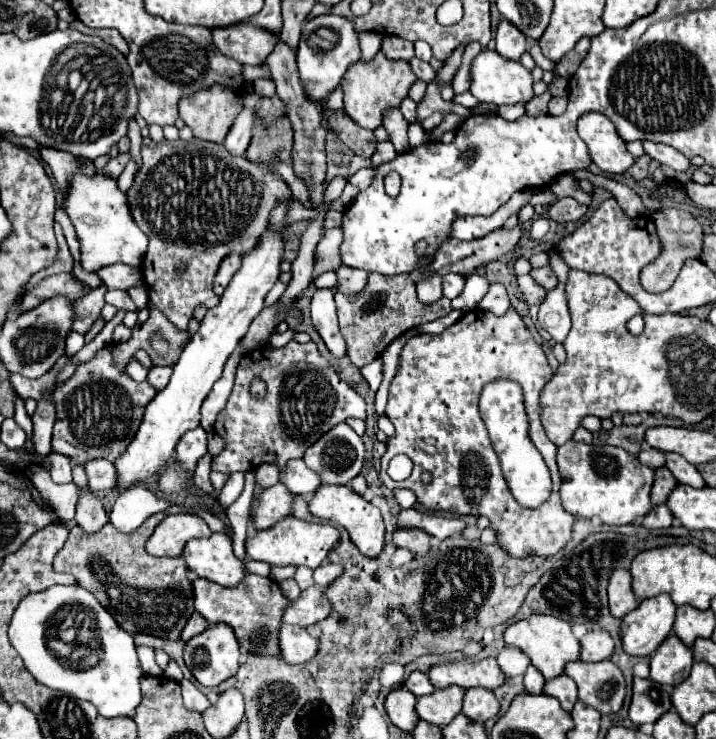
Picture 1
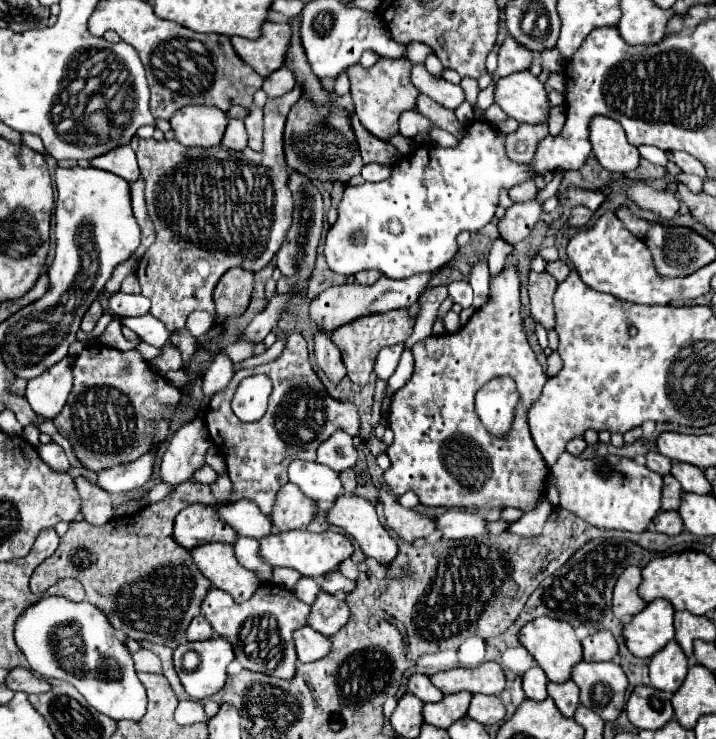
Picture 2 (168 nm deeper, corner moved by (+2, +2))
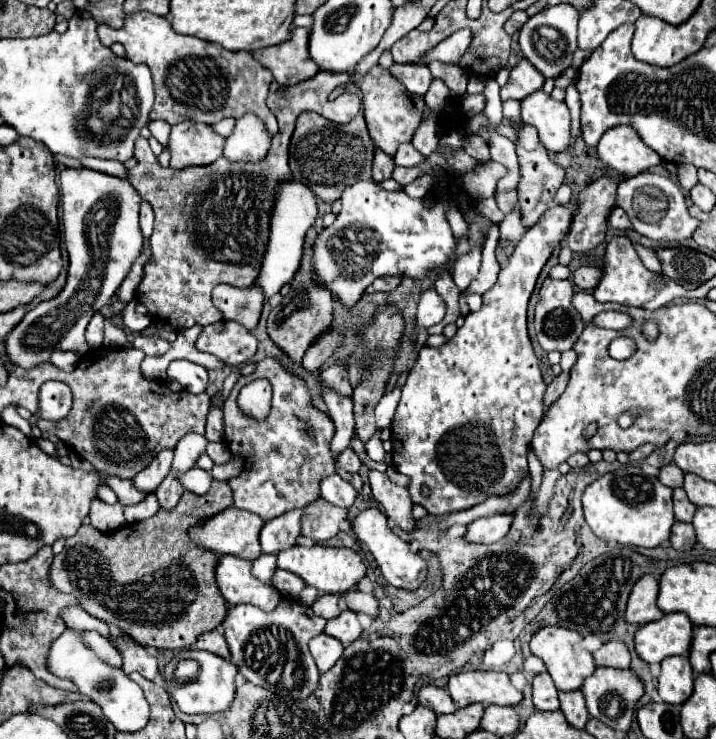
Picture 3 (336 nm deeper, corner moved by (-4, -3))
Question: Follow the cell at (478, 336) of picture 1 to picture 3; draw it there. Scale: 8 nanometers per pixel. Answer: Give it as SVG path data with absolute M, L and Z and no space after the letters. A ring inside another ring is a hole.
M551 205L547 209L547 213L533 225L529 227L529 231L521 237L521 241L515 245L513 253L509 255L507 263L501 267L499 271L499 279L497 283L483 295L483 307L477 311L477 313L469 313L465 317L465 323L461 329L457 329L455 337L449 339L447 343L439 345L439 347L421 347L419 351L419 359L415 363L415 367L411 369L405 385L403 385L403 393L401 393L401 399L399 399L399 405L397 405L397 411L395 411L395 417L393 417L393 423L391 423L391 443L393 443L393 453L391 453L391 459L393 459L393 467L407 475L411 479L411 485L409 485L409 493L411 493L411 499L413 503L421 505L427 509L427 513L431 515L449 515L449 513L457 513L457 511L463 511L463 509L471 509L479 503L483 503L489 495L505 495L505 493L511 493L519 483L521 479L527 475L527 449L531 445L531 439L533 439L533 431L537 429L539 421L543 419L543 393L545 393L545 383L543 383L543 377L541 377L541 369L539 369L539 361L533 353L533 347L531 347L531 339L527 335L527 305L529 305L529 299L533 295L533 289L535 289L535 283L537 283L537 277L543 269L543 265L547 263L547 259L551 257L553 249L561 245L561 241L567 237L569 233L569 227L571 227L571 221L573 221L573 215L575 215L575 209L569 207L569 205ZM427 485L431 489L431 495L429 497L423 497L421 495L421 487Z

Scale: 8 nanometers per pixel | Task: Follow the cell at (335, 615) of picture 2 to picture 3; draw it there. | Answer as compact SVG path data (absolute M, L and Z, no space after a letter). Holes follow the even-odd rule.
M345 609L337 619L327 621L325 633L339 639L343 643L343 647L347 647L347 645L351 645L351 641L355 641L363 633L363 629L359 625L357 615L353 611Z

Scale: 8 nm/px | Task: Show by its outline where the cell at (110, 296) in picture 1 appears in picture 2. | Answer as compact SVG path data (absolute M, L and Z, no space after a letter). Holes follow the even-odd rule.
M115 292L109 298L109 310L115 316L143 316L149 312L149 306L151 306L151 300L145 296Z

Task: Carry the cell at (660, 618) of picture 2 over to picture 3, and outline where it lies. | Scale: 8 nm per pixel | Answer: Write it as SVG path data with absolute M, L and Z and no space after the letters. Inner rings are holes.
M663 615L659 621L651 621L637 631L637 655L645 663L661 663L665 657L685 655L691 647L691 631L693 623L687 615Z

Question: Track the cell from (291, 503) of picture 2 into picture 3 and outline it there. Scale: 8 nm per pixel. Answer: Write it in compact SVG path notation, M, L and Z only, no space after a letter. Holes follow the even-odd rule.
M319 499L305 507L301 529L305 537L311 537L313 541L323 543L339 533L339 525L345 519L347 519L347 509Z

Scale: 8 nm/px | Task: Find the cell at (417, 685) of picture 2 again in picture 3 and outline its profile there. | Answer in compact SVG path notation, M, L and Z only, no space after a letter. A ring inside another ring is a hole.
M435 685L421 687L421 691L419 691L419 705L431 709L437 715L455 713L457 711L457 705L449 697L447 689L441 689L441 687L435 687Z

